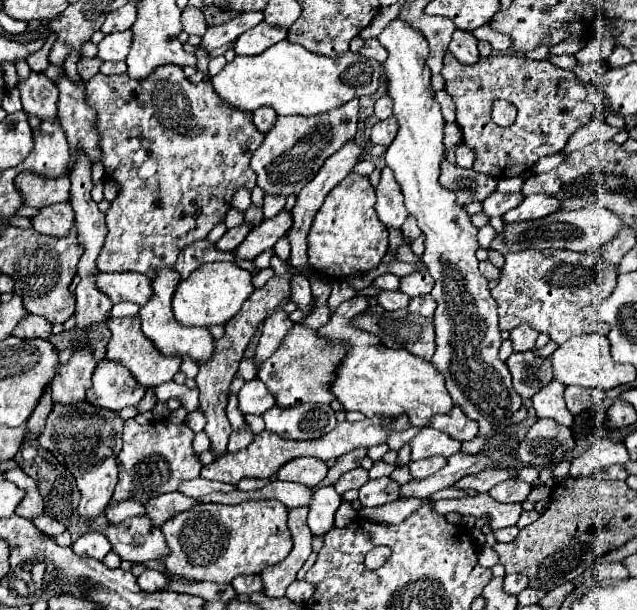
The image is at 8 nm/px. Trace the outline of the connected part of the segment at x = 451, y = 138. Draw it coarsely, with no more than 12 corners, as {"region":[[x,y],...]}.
{"region":[[456,123],[444,125],[444,147],[452,149],[462,141]]}

